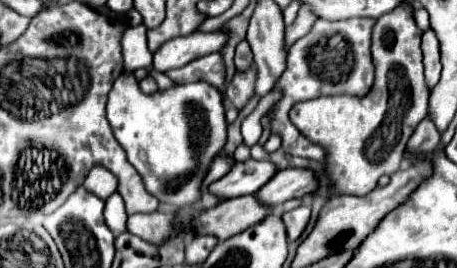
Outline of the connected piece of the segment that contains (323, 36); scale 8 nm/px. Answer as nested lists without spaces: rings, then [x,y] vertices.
[[[317,19],[315,27],[299,39],[287,53],[287,69],[283,71],[279,83],[275,83],[275,89],[283,93],[283,97],[273,105],[269,113],[271,121],[271,133],[279,135],[283,139],[283,149],[289,155],[295,157],[307,157],[315,163],[319,163],[321,175],[315,173],[320,182],[319,195],[331,195],[327,189],[329,179],[325,175],[324,162],[325,151],[319,145],[313,145],[307,137],[303,137],[297,127],[289,121],[289,109],[305,99],[325,97],[325,95],[365,95],[373,85],[373,63],[371,63],[371,27],[375,25],[375,19],[345,19],[345,21],[325,21]]]

